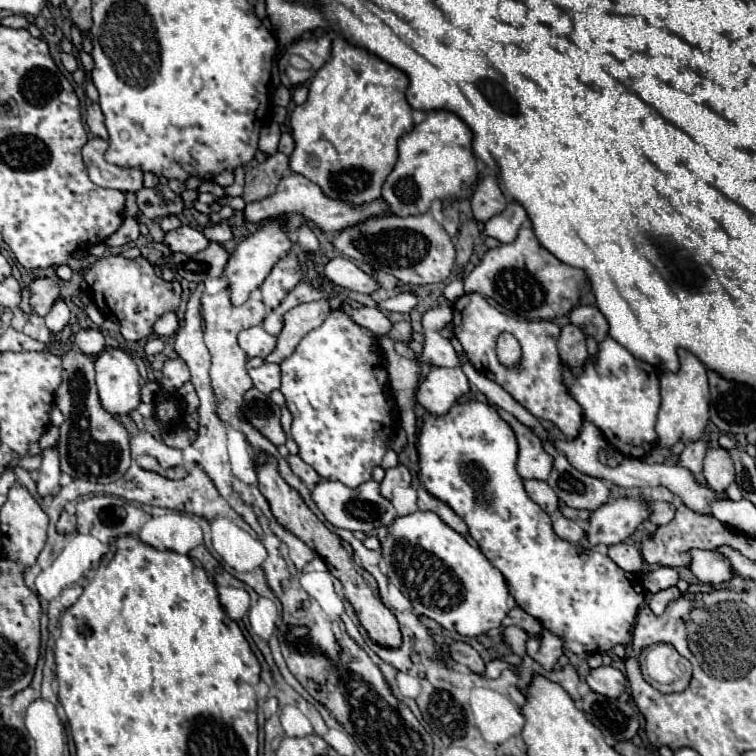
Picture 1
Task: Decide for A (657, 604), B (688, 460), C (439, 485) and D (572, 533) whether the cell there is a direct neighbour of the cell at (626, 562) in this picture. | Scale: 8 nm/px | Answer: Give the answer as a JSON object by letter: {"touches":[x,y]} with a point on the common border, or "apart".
{"A":"apart","B":"apart","C":{"touches":[618,565]},"D":"apart"}

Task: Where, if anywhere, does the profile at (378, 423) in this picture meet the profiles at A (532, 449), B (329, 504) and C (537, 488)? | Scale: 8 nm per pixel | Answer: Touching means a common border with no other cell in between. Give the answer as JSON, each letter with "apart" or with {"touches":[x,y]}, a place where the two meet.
{"A":"apart","B":{"touches":[345,484]},"C":"apart"}

